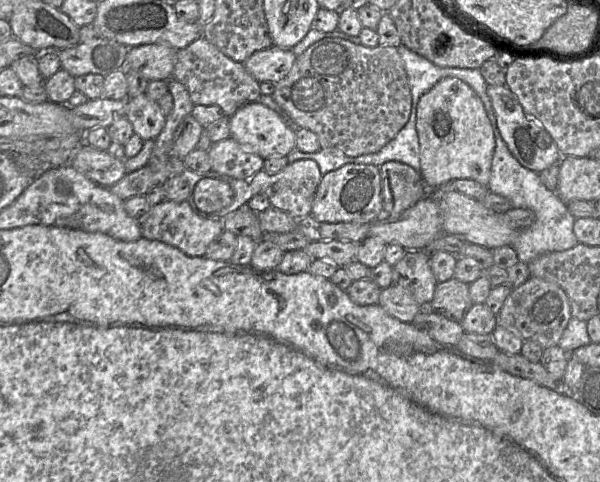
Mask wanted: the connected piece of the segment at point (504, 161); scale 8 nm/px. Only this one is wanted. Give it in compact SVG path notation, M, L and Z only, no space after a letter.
M482 83L485 96L485 100L482 102L485 103L485 110L495 130L495 149L488 184L489 191L508 199L512 208L526 208L535 213L535 221L529 227L518 231L517 237L512 243L519 261L529 263L539 255L573 248L579 243L573 231L575 218L557 193L546 188L539 173L522 166L510 152L498 129L495 111L487 93L487 86L487 83Z

